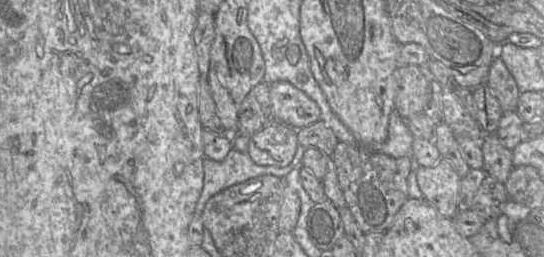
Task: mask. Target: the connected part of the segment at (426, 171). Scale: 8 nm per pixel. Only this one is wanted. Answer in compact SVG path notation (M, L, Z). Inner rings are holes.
M440 159L434 166L419 167L417 171L417 183L423 199L449 218L457 214L461 180L453 166L445 159Z

